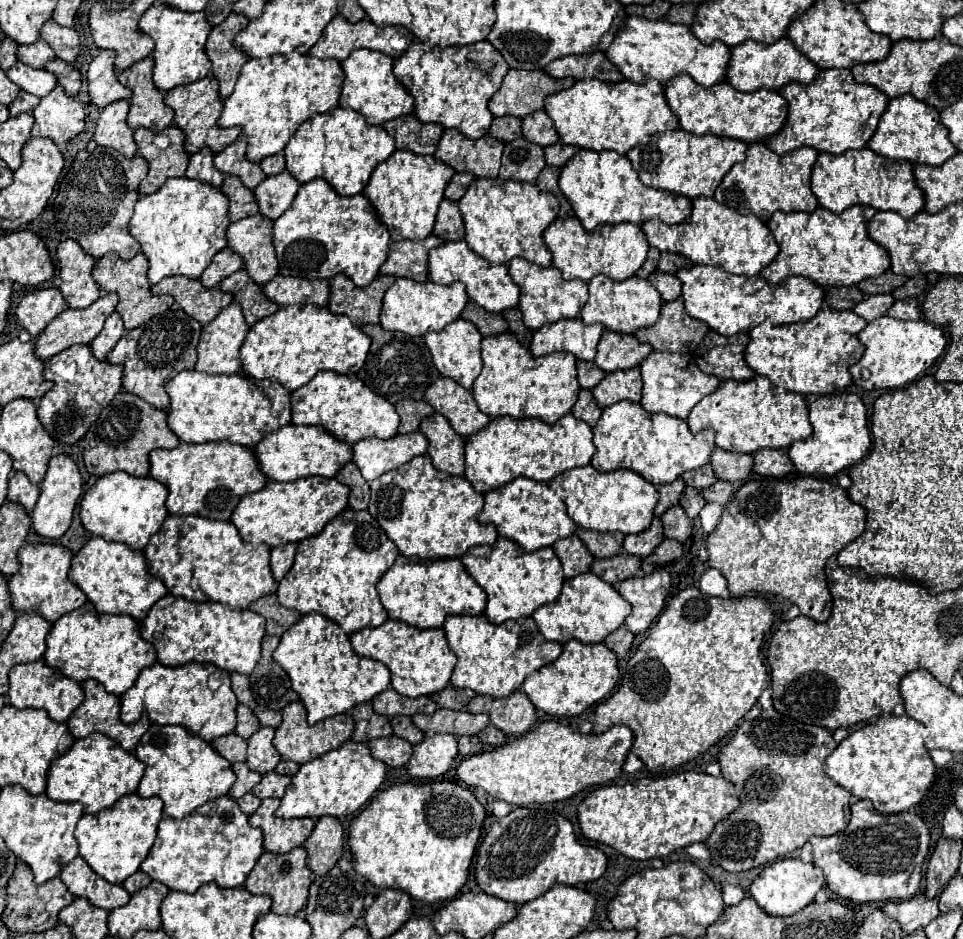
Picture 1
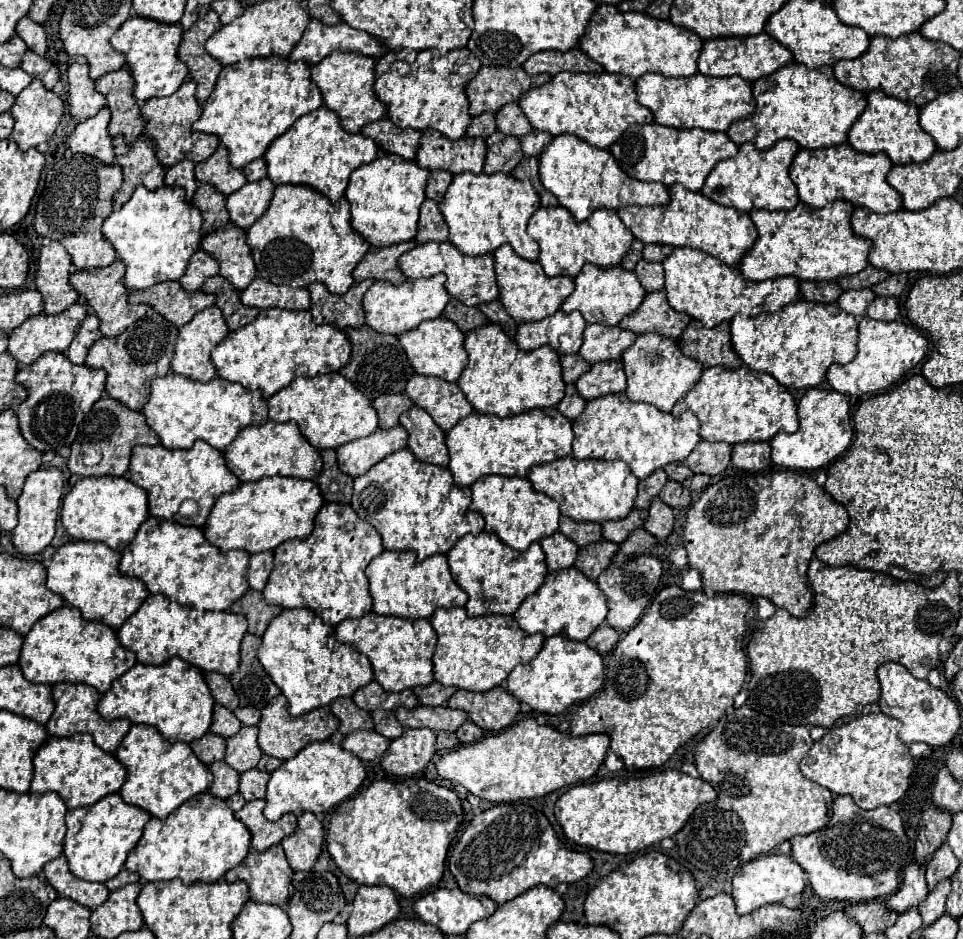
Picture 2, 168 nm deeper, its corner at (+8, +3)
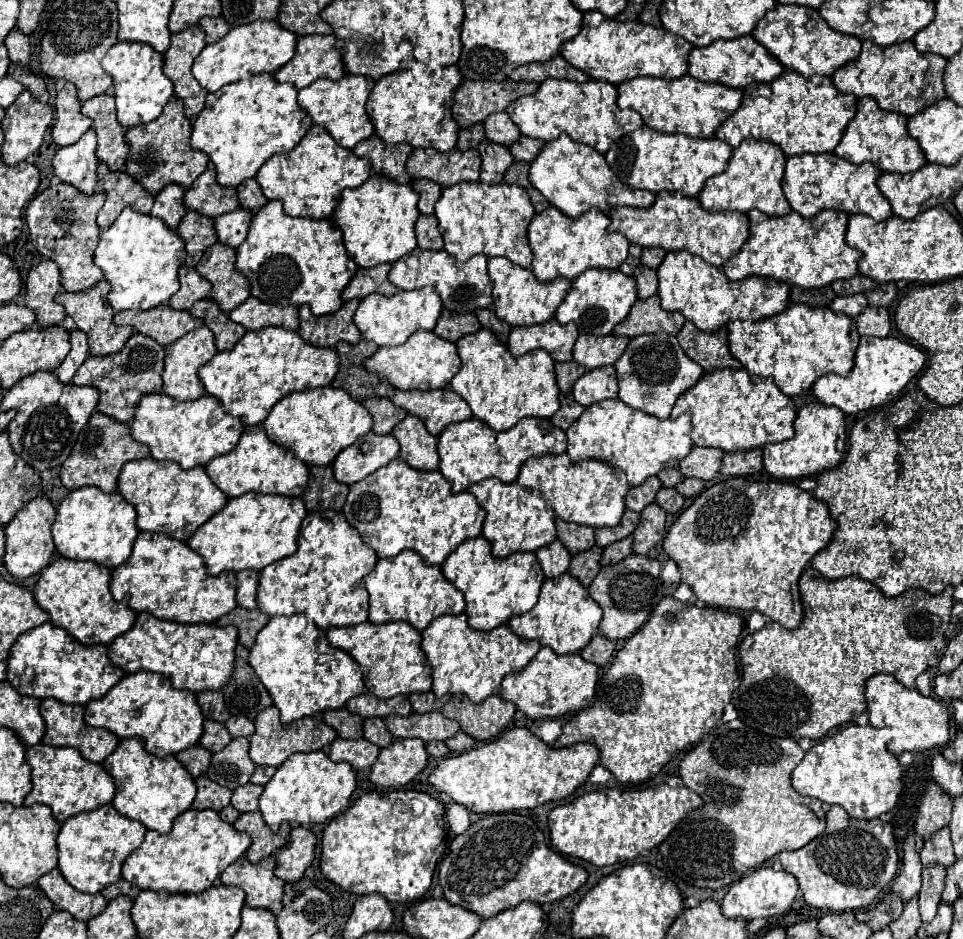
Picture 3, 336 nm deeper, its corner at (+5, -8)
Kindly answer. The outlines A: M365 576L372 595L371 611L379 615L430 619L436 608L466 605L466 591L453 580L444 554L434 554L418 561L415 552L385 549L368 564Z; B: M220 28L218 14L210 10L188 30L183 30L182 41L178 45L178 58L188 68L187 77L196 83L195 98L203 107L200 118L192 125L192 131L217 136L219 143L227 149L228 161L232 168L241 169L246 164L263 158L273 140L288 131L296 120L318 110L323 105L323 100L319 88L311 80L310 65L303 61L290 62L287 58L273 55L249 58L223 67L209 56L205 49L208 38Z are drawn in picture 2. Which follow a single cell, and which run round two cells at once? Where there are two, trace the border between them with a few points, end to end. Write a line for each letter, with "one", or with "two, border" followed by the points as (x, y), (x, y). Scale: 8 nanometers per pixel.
A: one
B: two, border (223, 67), (217, 74), (215, 84), (203, 104)

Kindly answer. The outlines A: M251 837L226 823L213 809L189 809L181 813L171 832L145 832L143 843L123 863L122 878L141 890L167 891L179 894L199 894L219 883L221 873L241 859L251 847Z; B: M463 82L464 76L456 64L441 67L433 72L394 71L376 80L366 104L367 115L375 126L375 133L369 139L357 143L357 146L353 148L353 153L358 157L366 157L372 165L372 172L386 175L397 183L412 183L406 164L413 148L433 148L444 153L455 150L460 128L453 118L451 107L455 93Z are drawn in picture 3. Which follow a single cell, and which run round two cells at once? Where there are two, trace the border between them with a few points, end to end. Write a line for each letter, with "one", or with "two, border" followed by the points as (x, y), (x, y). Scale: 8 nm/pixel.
A: one
B: two, border (374, 134), (378, 135), (385, 142), (408, 142), (413, 147)

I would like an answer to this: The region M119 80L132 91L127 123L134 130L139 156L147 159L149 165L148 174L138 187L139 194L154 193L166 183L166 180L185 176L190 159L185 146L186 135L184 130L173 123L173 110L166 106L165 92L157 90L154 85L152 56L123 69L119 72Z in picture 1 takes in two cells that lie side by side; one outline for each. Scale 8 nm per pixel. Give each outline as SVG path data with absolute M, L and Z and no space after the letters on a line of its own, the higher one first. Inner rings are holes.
M152 56L123 69L119 80L133 94L127 116L132 130L147 127L151 131L163 131L173 123L173 110L166 106L165 92L157 90L153 82Z
M171 123L163 131L151 131L147 127L140 127L134 130L134 139L138 146L139 156L147 159L149 165L148 174L138 187L139 194L154 193L166 183L166 180L185 176L190 154L186 151L186 135L180 127L177 127L174 123Z

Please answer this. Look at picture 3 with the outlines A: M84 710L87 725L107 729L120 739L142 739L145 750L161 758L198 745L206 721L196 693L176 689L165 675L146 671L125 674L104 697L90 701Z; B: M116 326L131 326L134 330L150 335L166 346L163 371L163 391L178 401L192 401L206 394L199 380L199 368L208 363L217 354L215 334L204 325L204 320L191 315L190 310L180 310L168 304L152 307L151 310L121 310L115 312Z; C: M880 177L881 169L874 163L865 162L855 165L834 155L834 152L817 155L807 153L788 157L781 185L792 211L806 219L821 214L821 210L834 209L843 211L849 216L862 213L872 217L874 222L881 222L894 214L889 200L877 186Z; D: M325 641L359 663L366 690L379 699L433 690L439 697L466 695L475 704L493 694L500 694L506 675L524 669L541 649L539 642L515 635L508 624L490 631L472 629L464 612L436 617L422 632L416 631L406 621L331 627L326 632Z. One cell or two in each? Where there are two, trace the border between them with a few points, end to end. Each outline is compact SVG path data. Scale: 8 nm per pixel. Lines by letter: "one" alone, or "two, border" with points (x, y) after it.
A: one
B: two, border (203, 325), (196, 326), (166, 346)
C: one
D: two, border (421, 632), (420, 647), (431, 669), (432, 689)

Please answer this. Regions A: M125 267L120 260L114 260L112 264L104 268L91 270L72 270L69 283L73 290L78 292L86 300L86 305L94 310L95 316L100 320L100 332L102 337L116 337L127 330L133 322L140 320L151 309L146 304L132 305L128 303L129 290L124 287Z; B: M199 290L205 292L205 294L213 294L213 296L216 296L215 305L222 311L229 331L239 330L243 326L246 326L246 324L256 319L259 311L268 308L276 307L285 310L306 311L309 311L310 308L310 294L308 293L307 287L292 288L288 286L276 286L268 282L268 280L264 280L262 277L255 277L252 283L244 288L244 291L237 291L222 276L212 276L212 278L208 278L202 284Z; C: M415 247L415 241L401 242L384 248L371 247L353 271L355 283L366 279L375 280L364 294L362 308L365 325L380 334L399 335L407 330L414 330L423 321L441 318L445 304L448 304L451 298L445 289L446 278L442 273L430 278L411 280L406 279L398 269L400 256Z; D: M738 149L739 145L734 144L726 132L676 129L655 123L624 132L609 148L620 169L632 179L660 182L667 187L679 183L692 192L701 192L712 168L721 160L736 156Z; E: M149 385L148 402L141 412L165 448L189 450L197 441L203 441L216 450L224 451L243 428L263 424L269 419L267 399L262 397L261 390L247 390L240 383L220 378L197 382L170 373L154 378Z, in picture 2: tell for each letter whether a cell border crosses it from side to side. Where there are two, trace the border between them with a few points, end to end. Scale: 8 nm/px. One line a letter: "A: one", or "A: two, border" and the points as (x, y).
A: one
B: two, border (239, 291), (238, 298), (245, 305), (254, 307), (258, 311)
C: two, border (407, 279), (397, 284), (384, 279), (377, 279), (375, 281)
D: one
E: one

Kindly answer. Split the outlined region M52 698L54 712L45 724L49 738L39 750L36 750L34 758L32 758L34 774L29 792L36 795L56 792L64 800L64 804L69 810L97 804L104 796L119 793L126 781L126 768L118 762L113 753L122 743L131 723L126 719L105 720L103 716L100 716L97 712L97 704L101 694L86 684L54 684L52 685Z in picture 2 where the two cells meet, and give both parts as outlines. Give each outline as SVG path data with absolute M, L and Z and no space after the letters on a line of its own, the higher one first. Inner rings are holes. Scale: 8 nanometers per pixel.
M57 683L52 685L52 698L54 712L45 724L48 737L61 738L73 736L77 733L89 734L98 748L101 748L104 752L114 753L131 726L131 723L126 719L105 720L103 716L100 716L97 712L97 704L101 694L92 686Z
M89 734L49 737L42 747L36 750L32 761L34 774L29 792L36 795L56 792L69 810L97 804L104 796L119 793L126 781L126 768L118 762L113 753L98 748Z

